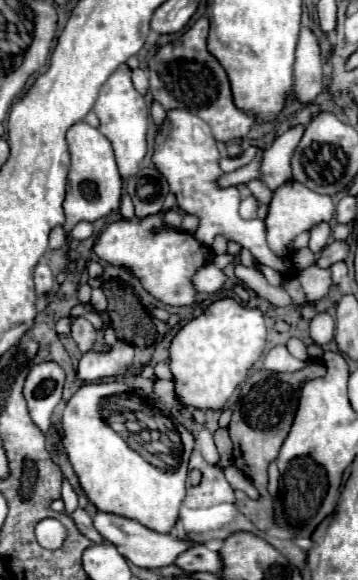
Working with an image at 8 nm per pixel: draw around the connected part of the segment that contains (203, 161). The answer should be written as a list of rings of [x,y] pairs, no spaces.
[[[183,109],[167,111],[167,119],[157,127],[153,163],[157,171],[161,171],[161,175],[167,179],[169,189],[177,199],[177,205],[185,213],[199,217],[201,243],[211,245],[215,235],[223,235],[225,239],[235,241],[243,245],[245,249],[249,249],[253,259],[257,259],[257,263],[267,265],[285,275],[297,273],[313,265],[314,254],[308,247],[294,252],[294,265],[293,256],[286,259],[277,257],[265,241],[265,223],[261,219],[249,219],[249,221],[241,219],[239,215],[241,197],[239,197],[237,187],[219,187],[217,183],[217,179],[223,175],[219,167],[219,159],[221,157],[219,157],[217,141],[213,139],[211,127],[203,119]]]

